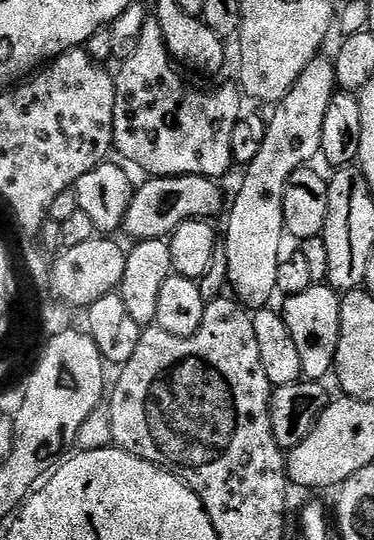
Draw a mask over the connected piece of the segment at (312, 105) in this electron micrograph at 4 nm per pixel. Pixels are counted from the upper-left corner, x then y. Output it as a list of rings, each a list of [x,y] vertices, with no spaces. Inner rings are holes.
[[[319,55],[315,59],[311,61],[307,65],[307,67],[304,68],[303,74],[299,77],[299,79],[296,80],[296,82],[292,85],[291,91],[287,93],[287,95],[279,101],[274,106],[274,113],[272,119],[268,120],[268,123],[266,124],[266,130],[264,135],[264,141],[263,145],[259,149],[259,153],[255,157],[255,159],[252,160],[252,163],[248,166],[246,166],[245,172],[244,172],[244,183],[239,190],[236,192],[236,199],[233,203],[231,203],[229,212],[231,211],[229,215],[229,221],[227,223],[227,239],[224,240],[224,246],[225,246],[225,254],[227,255],[228,259],[228,286],[230,287],[230,290],[232,291],[232,294],[234,295],[234,298],[238,300],[243,306],[245,306],[246,309],[250,311],[256,311],[258,309],[266,308],[272,301],[272,297],[276,296],[276,290],[277,290],[277,281],[278,281],[278,263],[283,255],[283,250],[281,250],[281,241],[282,239],[285,239],[285,216],[283,215],[283,195],[285,194],[286,184],[289,182],[290,175],[294,173],[295,170],[304,168],[305,166],[308,166],[314,158],[317,159],[320,156],[321,147],[322,147],[322,131],[323,131],[323,120],[324,116],[327,115],[327,107],[330,106],[330,100],[333,98],[333,94],[336,90],[336,73],[335,73],[335,65],[334,60],[327,55]]]

